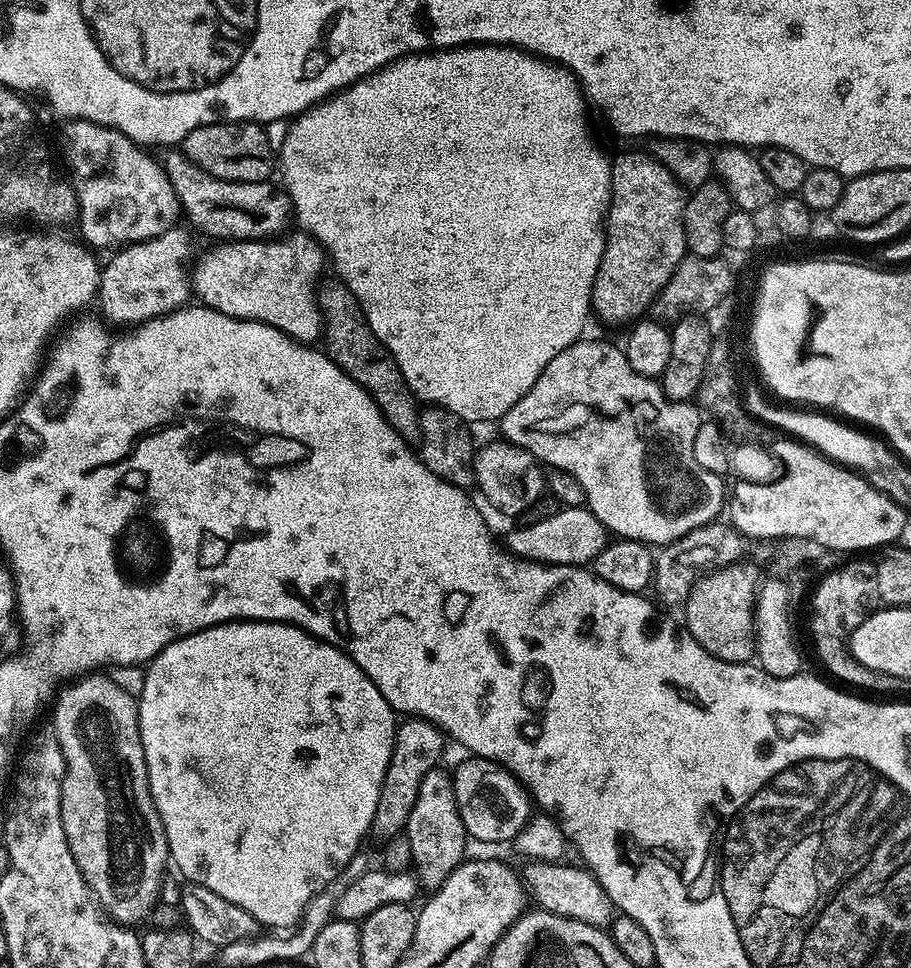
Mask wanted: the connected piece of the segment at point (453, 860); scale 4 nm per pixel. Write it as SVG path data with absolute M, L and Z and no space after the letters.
M433 770L430 774L426 774L426 778L422 778L422 782L418 786L418 802L414 802L414 810L410 810L410 818L406 835L410 842L410 850L412 851L412 863L414 865L414 876L418 881L421 889L435 890L442 886L442 882L446 882L446 878L450 878L450 874L458 865L463 864L466 857L466 844L469 839L468 831L464 829L464 823L460 817L460 807L456 801L456 791L452 785L453 777L448 776L441 770Z

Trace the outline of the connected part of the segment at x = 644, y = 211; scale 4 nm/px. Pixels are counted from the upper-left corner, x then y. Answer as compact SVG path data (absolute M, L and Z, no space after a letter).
M647 151L620 152L611 157L612 202L606 217L604 253L592 287L592 312L608 324L631 325L639 321L653 307L656 297L668 282L680 260L686 255L684 243L685 189Z

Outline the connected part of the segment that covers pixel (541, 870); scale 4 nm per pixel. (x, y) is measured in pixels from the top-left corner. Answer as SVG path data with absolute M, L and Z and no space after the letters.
M528 862L522 868L522 879L527 891L537 900L539 907L546 912L557 912L559 916L586 922L595 928L607 929L618 909L612 903L610 894L602 890L598 878L587 868L568 864L569 862Z

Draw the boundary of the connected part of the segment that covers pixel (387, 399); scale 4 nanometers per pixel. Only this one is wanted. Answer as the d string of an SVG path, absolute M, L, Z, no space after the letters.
M338 280L323 284L316 294L322 325L322 342L325 353L348 376L370 392L376 404L383 410L383 416L394 426L401 437L415 439L420 429L420 406L398 370L397 363L385 346L370 330L361 304L350 293L348 287Z

